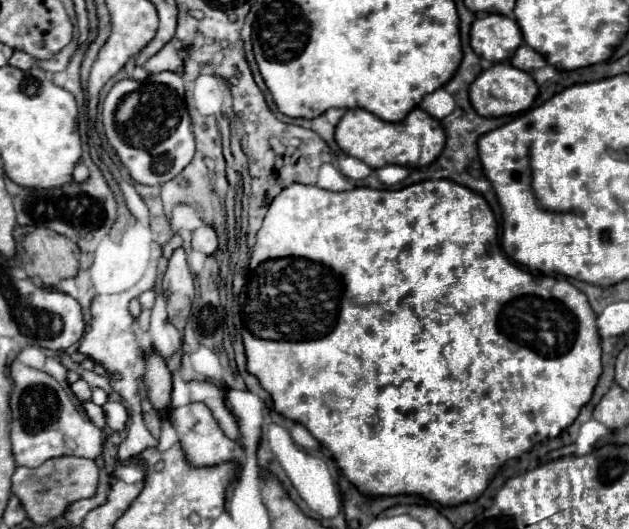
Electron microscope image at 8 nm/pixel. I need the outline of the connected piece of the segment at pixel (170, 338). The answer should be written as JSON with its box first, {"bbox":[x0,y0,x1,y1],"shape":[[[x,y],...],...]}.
{"bbox":[149,294,183,358],"shape":[[[157,294],[155,304],[151,308],[151,326],[149,326],[149,336],[155,346],[155,350],[167,358],[175,354],[181,344],[183,344],[183,334],[169,322],[167,310],[165,310],[165,296]]]}

